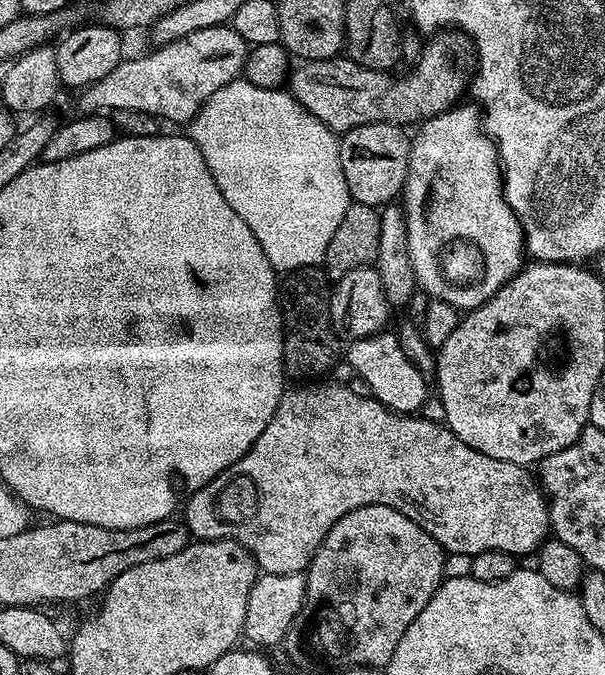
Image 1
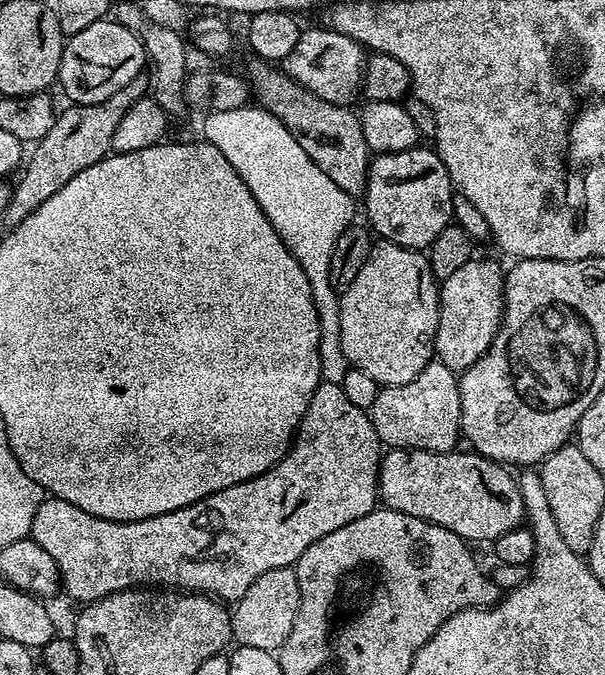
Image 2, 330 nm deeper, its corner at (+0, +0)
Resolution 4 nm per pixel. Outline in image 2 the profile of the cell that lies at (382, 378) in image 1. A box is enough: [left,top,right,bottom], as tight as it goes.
[370,359,461,452]

